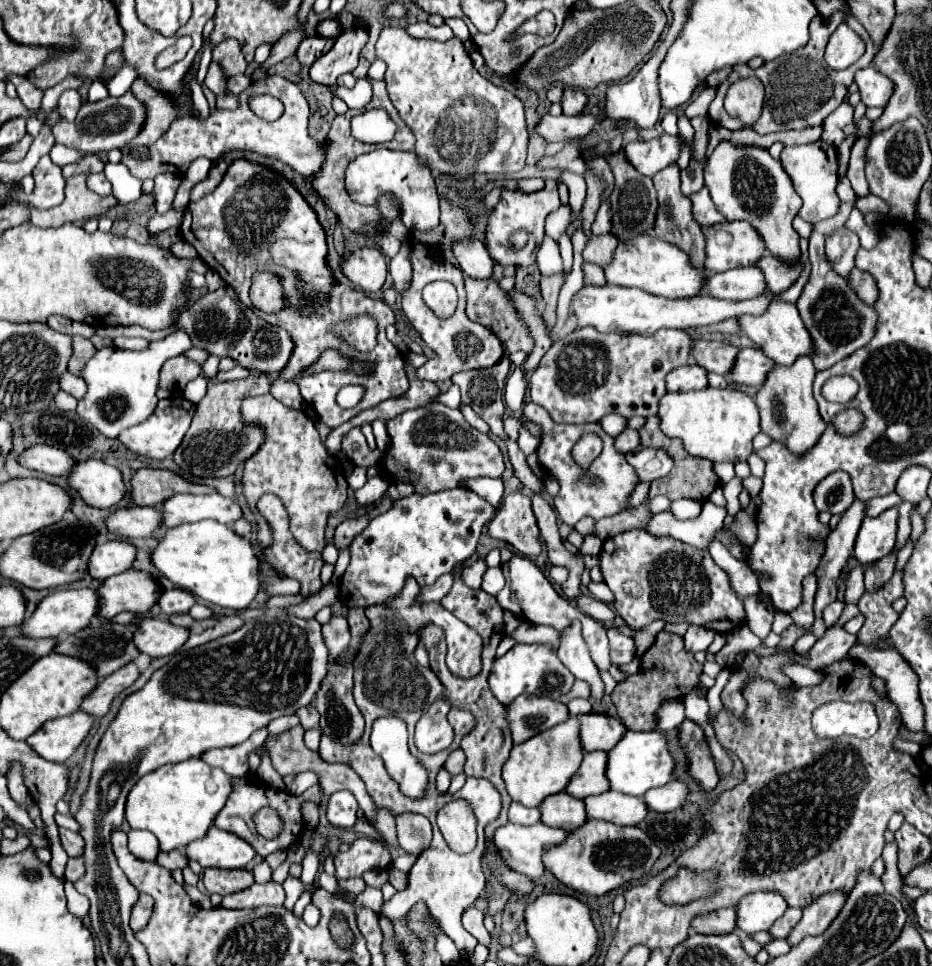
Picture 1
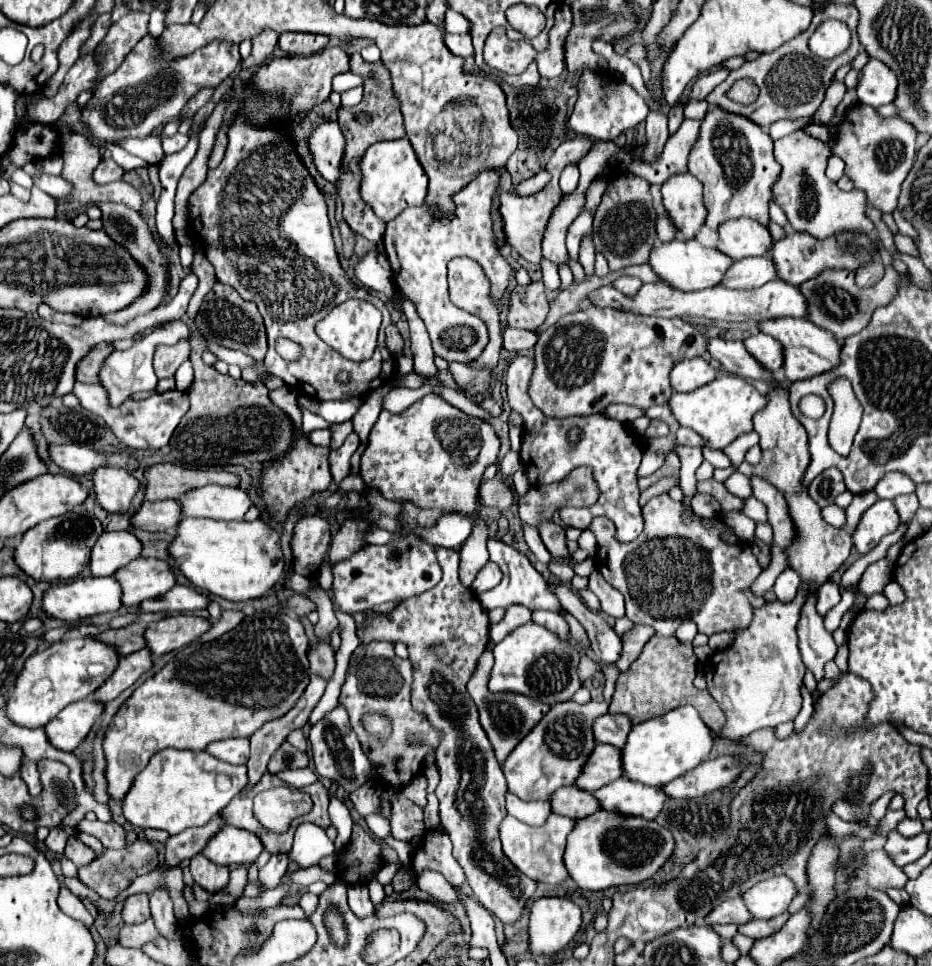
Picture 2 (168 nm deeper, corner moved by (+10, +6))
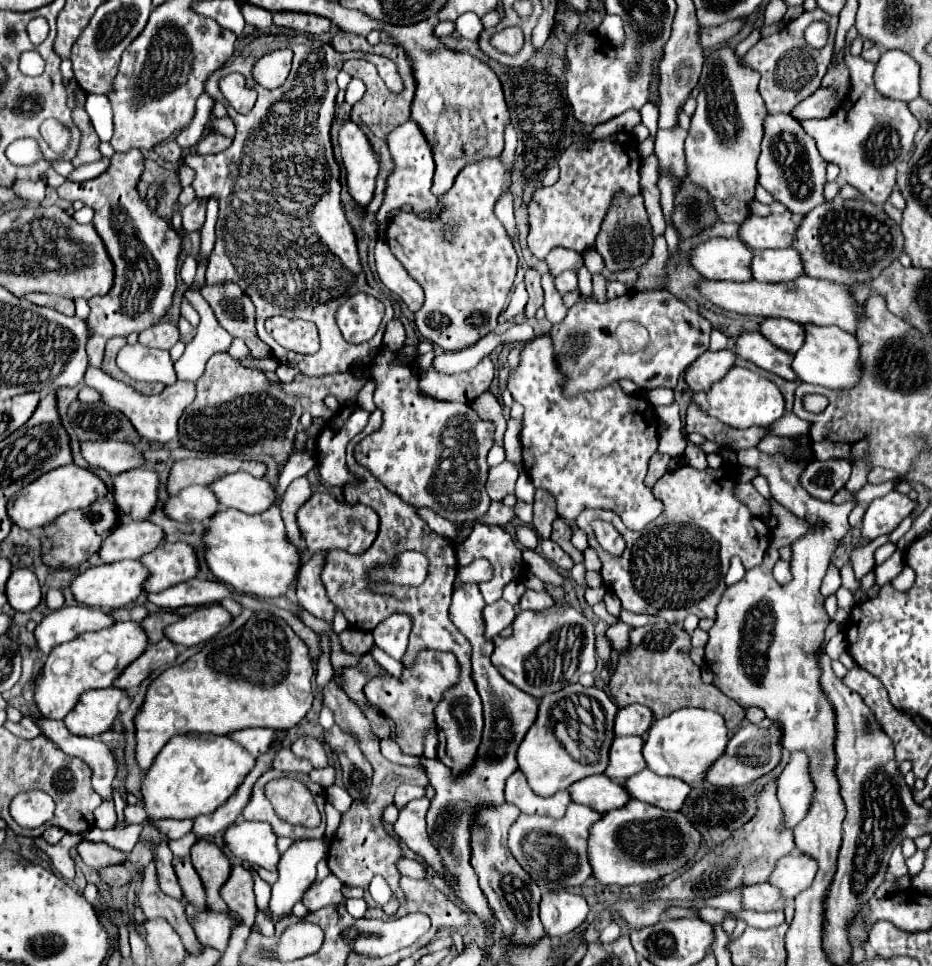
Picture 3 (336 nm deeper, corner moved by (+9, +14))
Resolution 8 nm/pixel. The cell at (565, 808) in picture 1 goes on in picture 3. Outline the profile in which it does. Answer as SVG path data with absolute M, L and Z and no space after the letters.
M591 776L583 778L569 788L571 800L589 808L595 808L595 812L603 814L613 808L621 808L627 804L629 794L615 782L611 782L607 776Z

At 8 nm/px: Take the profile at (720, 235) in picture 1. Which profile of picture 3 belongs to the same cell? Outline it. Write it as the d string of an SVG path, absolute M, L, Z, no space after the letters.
M769 214L765 218L749 216L739 226L739 238L751 250L789 248L797 226L791 222L791 214Z

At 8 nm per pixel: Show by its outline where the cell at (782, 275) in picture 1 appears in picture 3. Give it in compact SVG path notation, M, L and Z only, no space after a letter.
M837 196L805 214L791 246L799 252L807 276L851 286L853 282L873 280L883 268L897 260L903 252L903 234L901 228L875 204L863 198L843 200Z

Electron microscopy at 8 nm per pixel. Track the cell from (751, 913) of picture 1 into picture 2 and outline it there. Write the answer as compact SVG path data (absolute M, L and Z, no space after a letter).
M774 876L758 882L742 896L750 912L754 912L754 918L774 918L788 910L796 894L796 884L788 876Z

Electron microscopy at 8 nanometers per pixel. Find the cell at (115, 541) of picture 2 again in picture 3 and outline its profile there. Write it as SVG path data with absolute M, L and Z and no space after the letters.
M123 518L111 536L103 540L99 558L105 564L119 560L139 560L143 554L155 550L163 542L163 530L151 522L135 522Z

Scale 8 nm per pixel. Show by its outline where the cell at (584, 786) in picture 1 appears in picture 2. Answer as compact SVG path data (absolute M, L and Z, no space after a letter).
M598 744L594 756L590 756L590 764L586 764L586 772L582 772L576 784L582 790L596 792L602 786L618 780L622 772L622 750L610 744Z

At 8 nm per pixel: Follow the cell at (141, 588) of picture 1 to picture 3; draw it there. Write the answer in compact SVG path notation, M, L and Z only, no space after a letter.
M163 542L159 548L155 548L155 552L143 556L141 564L147 568L147 572L151 572L151 576L147 576L147 584L143 584L143 592L147 594L191 580L199 572L195 552L185 542Z

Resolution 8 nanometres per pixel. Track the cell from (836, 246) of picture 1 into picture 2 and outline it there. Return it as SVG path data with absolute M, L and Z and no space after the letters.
M794 132L794 136L786 136L774 142L774 158L782 166L782 172L778 176L778 182L772 186L772 200L786 212L788 222L792 224L794 230L804 230L810 232L812 236L826 238L832 236L838 230L862 230L862 232L872 232L874 224L866 218L866 196L864 192L856 190L854 192L842 192L832 180L826 178L826 162L830 158L830 148L822 144L820 140L804 134L804 132Z

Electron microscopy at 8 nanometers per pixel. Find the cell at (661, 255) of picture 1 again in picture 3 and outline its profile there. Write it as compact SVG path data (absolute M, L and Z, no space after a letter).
M709 238L693 246L689 264L707 280L751 280L751 250L739 238Z

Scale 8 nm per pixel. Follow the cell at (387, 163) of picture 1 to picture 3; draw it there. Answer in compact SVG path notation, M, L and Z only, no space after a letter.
M409 120L403 126L395 128L395 132L387 134L387 146L393 158L393 174L389 176L387 188L385 188L385 200L381 204L381 208L375 214L375 222L377 222L377 230L381 228L381 224L389 218L389 212L401 206L409 206L415 214L425 214L425 212L435 212L440 209L439 199L431 196L431 180L433 180L433 156L431 156L431 148L427 144L427 140L423 140L423 134L419 130L419 126Z

